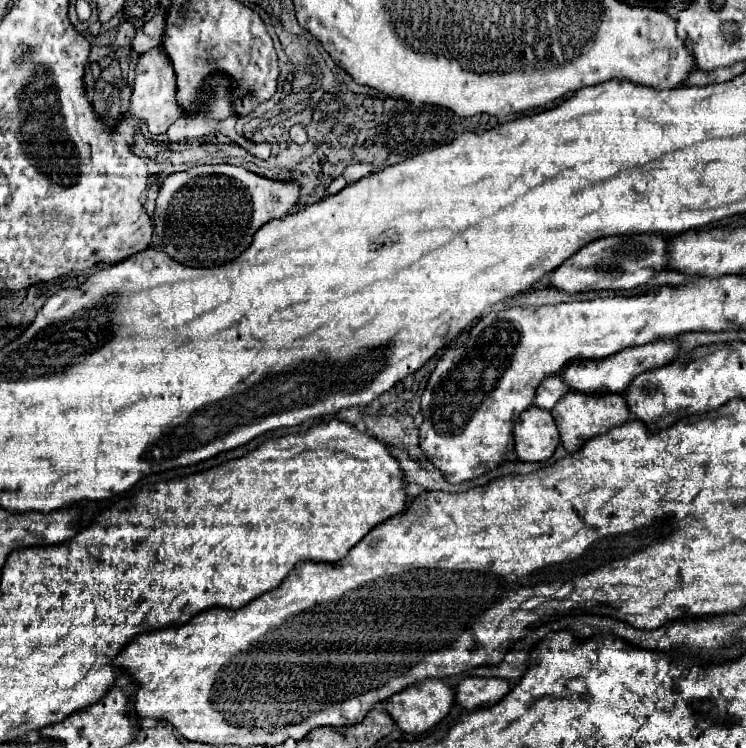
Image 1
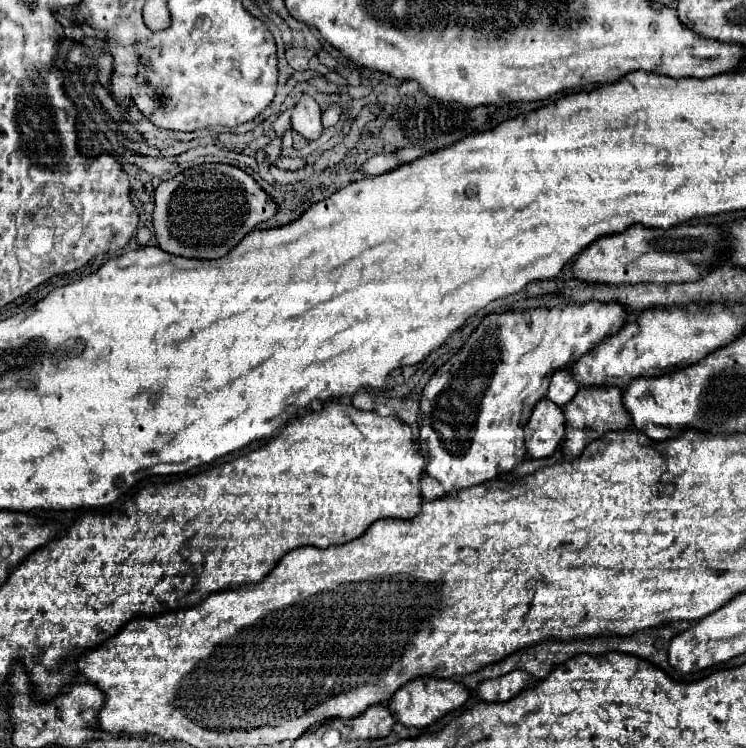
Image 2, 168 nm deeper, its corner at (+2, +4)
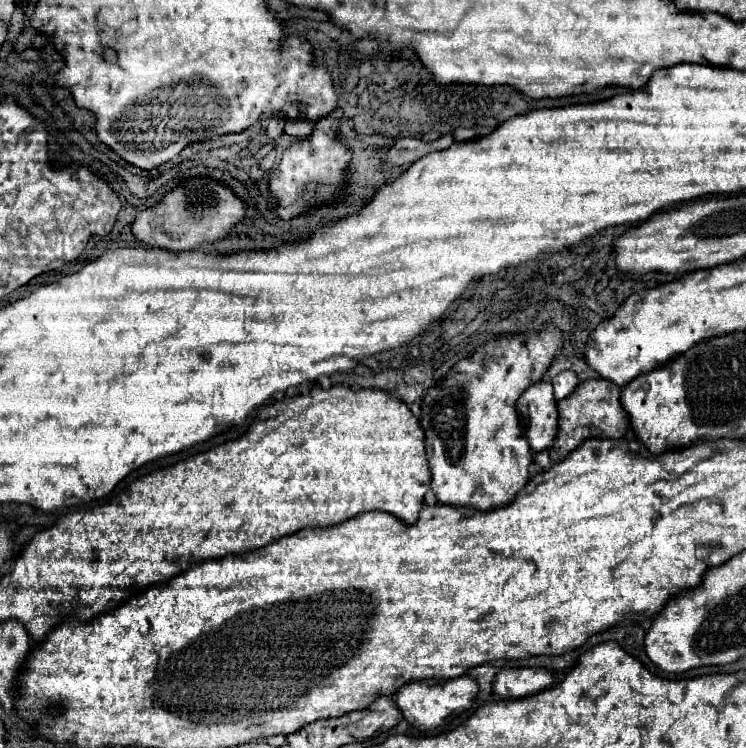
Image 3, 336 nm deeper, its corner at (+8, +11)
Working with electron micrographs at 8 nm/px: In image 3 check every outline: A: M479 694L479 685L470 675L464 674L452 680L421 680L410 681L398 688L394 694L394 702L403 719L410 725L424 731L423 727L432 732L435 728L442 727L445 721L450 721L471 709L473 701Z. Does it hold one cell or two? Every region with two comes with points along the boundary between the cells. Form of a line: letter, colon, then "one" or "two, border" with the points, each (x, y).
A: one

